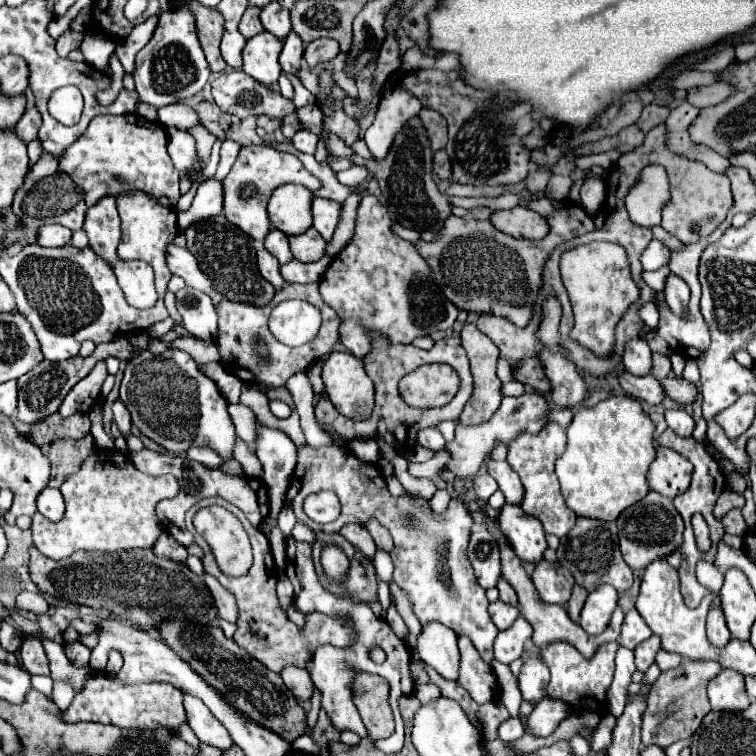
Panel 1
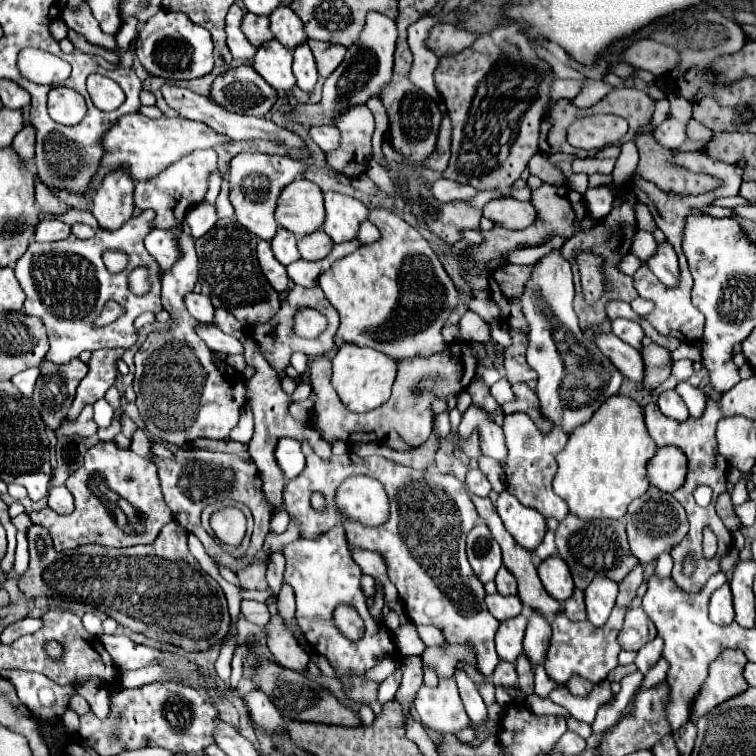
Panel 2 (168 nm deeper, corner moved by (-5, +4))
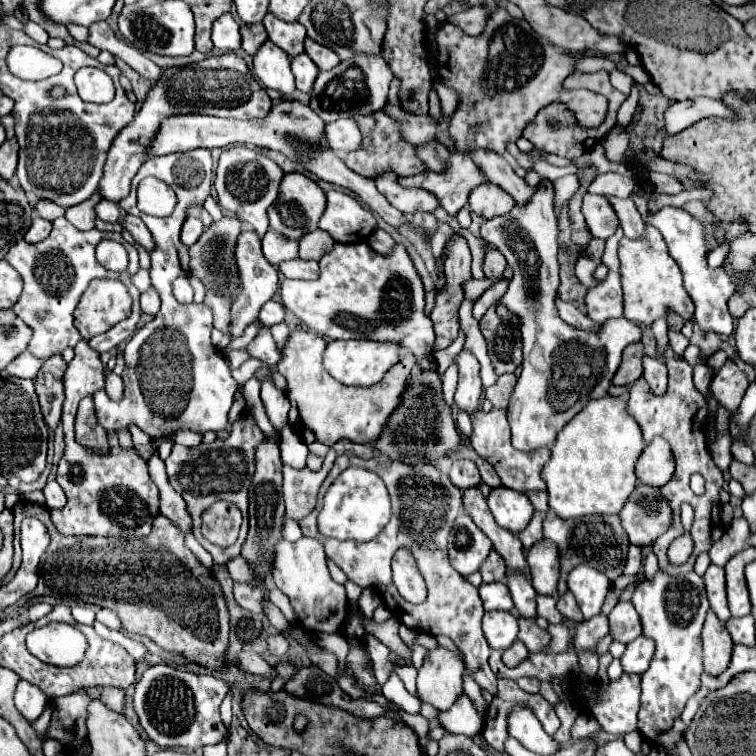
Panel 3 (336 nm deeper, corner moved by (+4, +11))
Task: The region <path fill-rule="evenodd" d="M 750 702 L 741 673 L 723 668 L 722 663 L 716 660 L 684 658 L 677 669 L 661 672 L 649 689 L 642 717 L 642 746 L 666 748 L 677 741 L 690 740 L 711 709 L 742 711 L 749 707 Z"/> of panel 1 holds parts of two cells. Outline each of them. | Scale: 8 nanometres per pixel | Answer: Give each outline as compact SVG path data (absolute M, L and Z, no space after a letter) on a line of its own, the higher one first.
M684 658L677 669L661 672L649 689L646 711L642 717L642 746L669 747L672 743L690 740L710 712L708 683L724 668L716 660L688 660Z
M724 668L717 678L708 683L707 693L713 711L742 711L748 708L751 702L744 676L734 669Z

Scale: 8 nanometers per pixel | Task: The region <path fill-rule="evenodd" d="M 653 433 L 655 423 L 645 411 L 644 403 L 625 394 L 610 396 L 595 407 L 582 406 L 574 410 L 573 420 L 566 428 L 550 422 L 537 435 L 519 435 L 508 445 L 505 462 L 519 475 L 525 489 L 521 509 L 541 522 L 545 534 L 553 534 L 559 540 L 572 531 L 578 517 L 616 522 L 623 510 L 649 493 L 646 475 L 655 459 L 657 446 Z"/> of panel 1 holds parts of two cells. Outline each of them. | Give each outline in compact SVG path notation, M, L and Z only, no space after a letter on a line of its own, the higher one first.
M629 394L620 397L610 396L597 403L595 407L582 406L574 410L573 420L566 427L565 451L559 456L555 465L561 494L567 506L578 517L616 522L623 510L641 501L650 490L646 475L656 456L657 444L653 433L655 433L655 423L645 411L644 403L630 397Z
M550 422L537 435L519 435L508 445L509 450L505 461L512 467L513 472L519 475L525 489L525 497L520 505L521 509L541 522L545 534L553 534L559 540L565 538L565 535L572 531L578 518L578 515L565 503L555 473L556 461L565 451L566 445L566 428L560 427L558 423Z

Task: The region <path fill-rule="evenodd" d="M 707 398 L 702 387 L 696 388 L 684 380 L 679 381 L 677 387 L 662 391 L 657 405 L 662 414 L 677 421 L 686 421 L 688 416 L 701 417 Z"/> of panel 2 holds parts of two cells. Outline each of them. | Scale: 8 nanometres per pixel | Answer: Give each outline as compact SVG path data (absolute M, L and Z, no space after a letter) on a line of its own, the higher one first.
M686 380L679 381L675 391L682 397L682 401L688 407L689 416L698 419L704 413L706 406L706 399L708 395L704 392L702 387L694 387Z
M675 388L662 391L662 394L658 395L657 405L662 414L677 421L686 421L689 416L686 403L682 401Z

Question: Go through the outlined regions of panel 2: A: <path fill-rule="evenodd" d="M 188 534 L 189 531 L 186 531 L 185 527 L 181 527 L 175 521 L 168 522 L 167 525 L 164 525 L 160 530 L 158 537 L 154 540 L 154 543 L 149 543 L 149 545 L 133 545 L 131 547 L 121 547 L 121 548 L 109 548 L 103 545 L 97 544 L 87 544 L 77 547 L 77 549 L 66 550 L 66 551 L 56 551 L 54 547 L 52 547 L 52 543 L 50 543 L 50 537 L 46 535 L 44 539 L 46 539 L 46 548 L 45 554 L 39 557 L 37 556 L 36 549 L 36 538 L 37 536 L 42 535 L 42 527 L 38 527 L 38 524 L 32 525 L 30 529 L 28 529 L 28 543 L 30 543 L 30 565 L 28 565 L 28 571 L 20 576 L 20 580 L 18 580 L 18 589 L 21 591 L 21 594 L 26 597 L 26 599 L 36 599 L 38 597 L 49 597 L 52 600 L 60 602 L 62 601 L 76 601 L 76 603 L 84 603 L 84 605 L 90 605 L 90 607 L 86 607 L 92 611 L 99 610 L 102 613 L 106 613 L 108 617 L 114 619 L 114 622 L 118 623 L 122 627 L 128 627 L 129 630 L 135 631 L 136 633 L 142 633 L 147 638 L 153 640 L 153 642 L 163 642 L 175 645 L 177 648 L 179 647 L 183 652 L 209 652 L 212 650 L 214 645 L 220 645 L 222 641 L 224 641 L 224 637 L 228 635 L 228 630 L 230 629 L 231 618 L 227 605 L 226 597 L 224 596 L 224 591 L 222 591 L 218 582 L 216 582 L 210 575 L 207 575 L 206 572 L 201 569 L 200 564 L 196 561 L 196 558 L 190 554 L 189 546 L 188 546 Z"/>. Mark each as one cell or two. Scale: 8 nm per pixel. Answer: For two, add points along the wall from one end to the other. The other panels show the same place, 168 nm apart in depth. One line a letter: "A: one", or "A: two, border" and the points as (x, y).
A: one

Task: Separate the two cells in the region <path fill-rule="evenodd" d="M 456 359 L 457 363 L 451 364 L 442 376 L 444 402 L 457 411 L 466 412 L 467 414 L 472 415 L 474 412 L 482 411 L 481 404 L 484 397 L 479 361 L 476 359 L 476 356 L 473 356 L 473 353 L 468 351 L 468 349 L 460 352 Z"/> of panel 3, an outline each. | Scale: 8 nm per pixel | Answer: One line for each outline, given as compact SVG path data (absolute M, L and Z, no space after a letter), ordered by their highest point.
M468 349L460 352L456 359L459 375L454 397L455 410L472 415L482 411L484 397L479 361Z
M451 364L442 376L442 391L444 394L444 402L449 407L455 408L455 391L458 384L458 364Z

